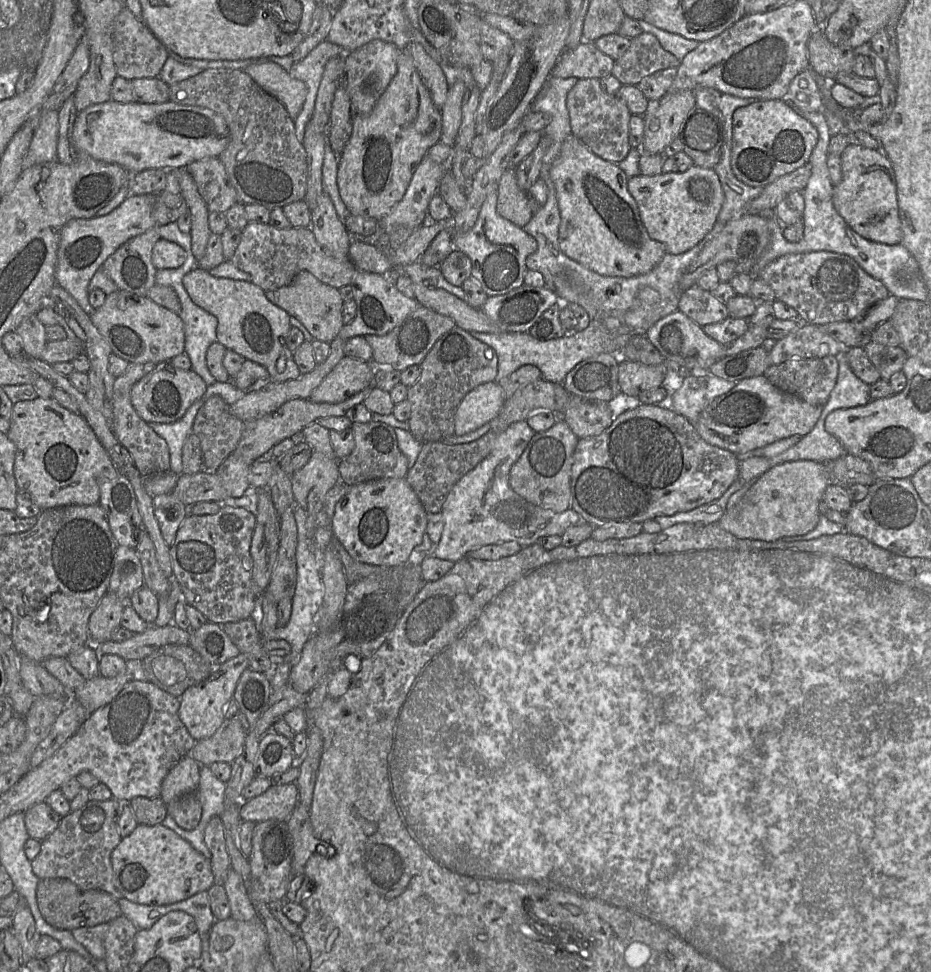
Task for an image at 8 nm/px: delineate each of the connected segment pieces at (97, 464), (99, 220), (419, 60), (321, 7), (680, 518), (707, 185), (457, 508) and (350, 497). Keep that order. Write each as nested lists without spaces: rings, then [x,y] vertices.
[[[51,397],[13,404],[6,434],[16,447],[14,476],[18,491],[27,495],[41,510],[97,504],[99,480],[114,479],[119,474],[82,416],[62,407]]]
[[[129,194],[108,214],[91,218],[74,218],[62,228],[57,250],[56,282],[77,301],[88,315],[95,310],[88,300],[90,292],[88,285],[91,278],[103,262],[123,243],[157,226],[152,210],[158,194]]]
[[[410,42],[405,49],[411,55],[434,105],[441,109],[445,103],[448,91],[448,85],[441,67],[418,42]]]
[[[317,3],[309,31],[291,53],[294,63],[305,58],[319,43],[326,39],[331,27],[332,15],[331,9],[322,3]]]
[[[737,479],[729,489],[718,499],[703,504],[695,509],[678,512],[672,516],[660,516],[654,520],[662,529],[669,528],[677,523],[710,524],[718,522],[727,509],[731,495],[741,487],[741,480]]]
[[[693,165],[683,172],[662,172],[654,176],[630,177],[627,188],[638,206],[641,221],[649,237],[661,243],[667,254],[679,255],[697,245],[713,228],[724,202],[724,193],[715,170],[697,165]]]
[[[525,420],[512,424],[499,434],[491,453],[453,486],[441,510],[444,527],[439,543],[434,548],[435,557],[458,562],[475,548],[501,542],[516,542],[524,548],[545,536],[561,536],[569,527],[583,522],[581,516],[571,508],[561,513],[543,509],[528,502],[511,488],[510,470],[535,433]]]
[[[385,478],[349,487],[335,506],[331,530],[349,555],[360,562],[377,566],[396,566],[408,562],[413,549],[426,533],[427,512],[405,478]]]

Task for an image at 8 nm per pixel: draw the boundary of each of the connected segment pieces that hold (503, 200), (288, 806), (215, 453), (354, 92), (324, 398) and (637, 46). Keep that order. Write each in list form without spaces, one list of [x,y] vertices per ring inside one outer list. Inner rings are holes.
[[[515,168],[503,172],[496,193],[496,211],[501,217],[521,228],[530,221],[533,214],[527,192],[518,186]]]
[[[295,783],[271,785],[264,793],[243,803],[240,818],[254,823],[270,819],[286,821],[297,804],[298,788]]]
[[[220,396],[208,398],[199,409],[192,426],[202,451],[203,469],[216,472],[236,449],[244,430],[244,422],[230,412],[230,405]]]
[[[372,40],[362,47],[344,53],[344,80],[351,103],[351,119],[369,114],[397,72],[397,61],[401,50],[383,40]]]
[[[344,356],[308,399],[315,403],[343,402],[373,385],[374,370],[372,362]]]
[[[643,31],[640,35],[631,39],[629,48],[620,58],[615,60],[612,69],[614,75],[622,85],[637,85],[644,77],[666,68],[678,68],[681,60],[672,53],[666,51],[659,40],[651,33]]]

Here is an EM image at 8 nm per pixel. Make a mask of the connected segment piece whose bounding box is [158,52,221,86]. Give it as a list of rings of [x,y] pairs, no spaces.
[[[169,52],[169,58],[161,68],[158,78],[169,86],[201,73],[202,69],[221,68],[221,61],[183,58]]]

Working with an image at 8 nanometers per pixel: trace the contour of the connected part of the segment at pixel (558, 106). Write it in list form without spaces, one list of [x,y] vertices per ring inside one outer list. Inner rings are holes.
[[[550,76],[537,98],[530,107],[532,112],[547,113],[551,121],[542,132],[548,138],[548,146],[551,143],[550,133],[560,132],[560,128],[566,129],[565,135],[571,134],[570,117],[567,108],[567,95],[576,84],[578,78],[559,78]]]

